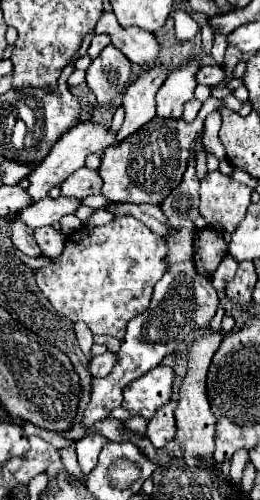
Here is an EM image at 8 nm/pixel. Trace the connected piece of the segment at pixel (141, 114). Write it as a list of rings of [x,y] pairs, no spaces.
[[[156,65],[146,69],[144,73],[138,75],[136,81],[132,81],[124,93],[124,109],[126,109],[126,119],[122,129],[116,135],[116,143],[138,131],[142,125],[146,125],[154,115],[156,115],[156,93],[162,87],[162,83],[168,77],[168,67]]]

